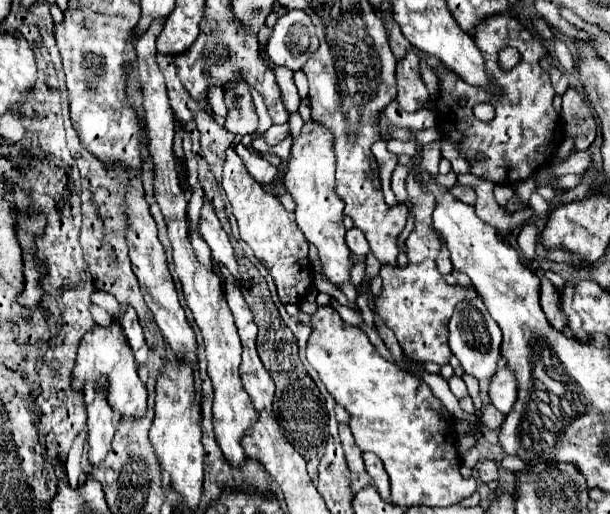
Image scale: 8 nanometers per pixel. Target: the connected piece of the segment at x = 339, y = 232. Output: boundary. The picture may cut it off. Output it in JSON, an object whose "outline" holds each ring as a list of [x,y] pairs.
{"outline":[[[313,120],[303,124],[301,136],[291,148],[289,170],[285,174],[285,188],[291,192],[297,208],[297,226],[303,230],[305,238],[313,242],[319,250],[321,268],[317,274],[331,280],[331,284],[341,286],[351,280],[351,252],[345,244],[345,226],[343,226],[343,202],[333,192],[335,184],[335,154],[333,154],[333,136],[323,126]]]}

